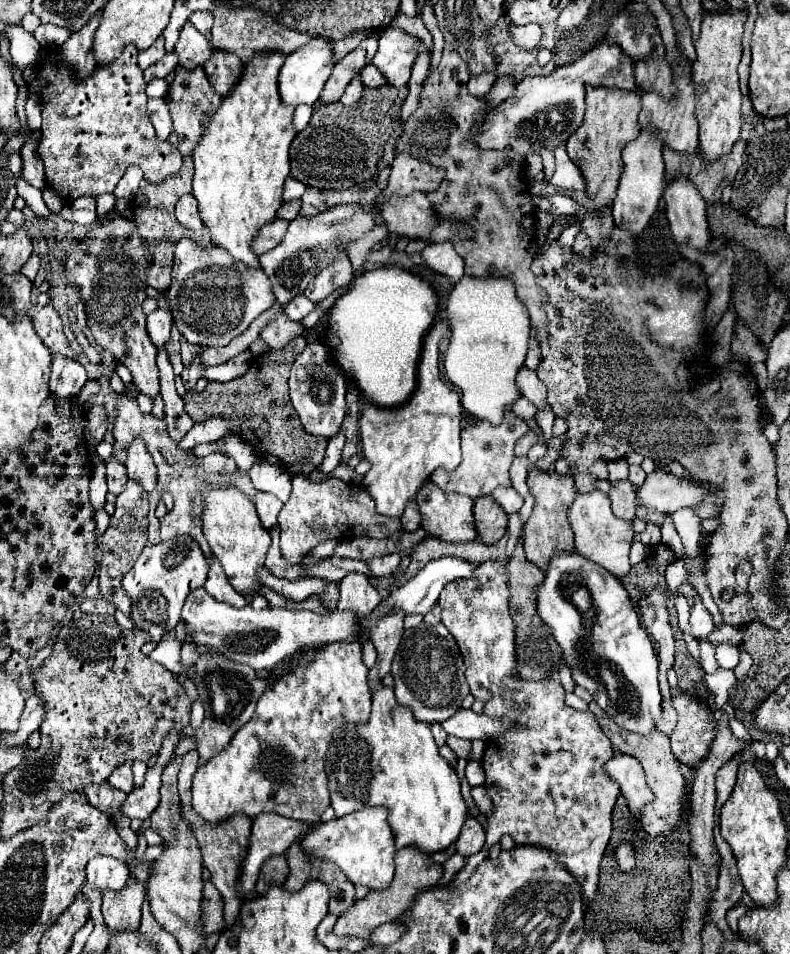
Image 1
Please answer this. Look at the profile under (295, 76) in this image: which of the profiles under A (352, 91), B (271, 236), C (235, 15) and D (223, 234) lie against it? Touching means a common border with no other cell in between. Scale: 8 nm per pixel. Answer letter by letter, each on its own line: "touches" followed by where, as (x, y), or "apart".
A: apart
B: apart
C: touches (299, 48)
D: touches (278, 89)

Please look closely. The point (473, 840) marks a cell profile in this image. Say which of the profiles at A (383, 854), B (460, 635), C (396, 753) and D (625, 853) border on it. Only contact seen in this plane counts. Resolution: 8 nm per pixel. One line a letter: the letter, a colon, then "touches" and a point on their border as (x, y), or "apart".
A: apart
B: apart
C: touches (461, 828)
D: apart

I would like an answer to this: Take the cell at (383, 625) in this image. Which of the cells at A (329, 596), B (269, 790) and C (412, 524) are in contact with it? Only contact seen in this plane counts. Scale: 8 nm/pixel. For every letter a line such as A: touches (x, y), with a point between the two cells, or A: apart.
A: apart
B: touches (367, 683)
C: apart

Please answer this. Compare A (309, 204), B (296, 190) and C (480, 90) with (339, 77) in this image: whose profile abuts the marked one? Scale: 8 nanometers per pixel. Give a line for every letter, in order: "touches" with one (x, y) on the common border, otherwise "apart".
A: apart
B: apart
C: apart

